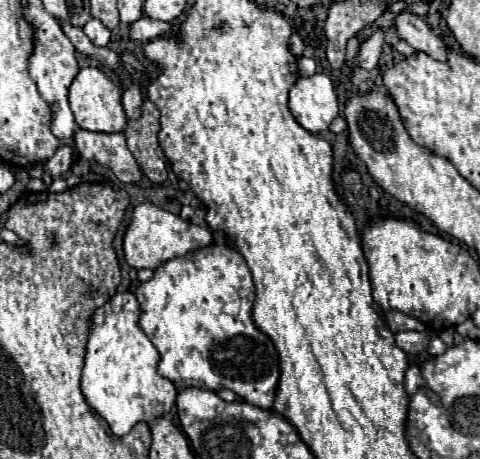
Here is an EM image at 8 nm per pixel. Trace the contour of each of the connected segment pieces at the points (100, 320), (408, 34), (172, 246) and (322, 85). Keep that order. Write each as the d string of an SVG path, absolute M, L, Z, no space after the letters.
M122 292L116 294L108 304L96 310L94 320L92 320L92 330L86 346L86 364L82 368L82 392L88 400L88 404L108 422L110 430L116 436L124 436L132 430L134 424L138 422L150 422L154 418L160 418L168 414L176 402L176 386L162 378L156 370L158 366L158 350L154 344L148 340L144 330L138 326L140 318L140 304L132 292Z
M402 14L396 18L394 26L398 28L400 38L406 40L410 46L414 46L418 52L424 52L440 62L448 60L446 42L440 36L436 36L420 16Z
M140 204L134 208L132 224L124 236L124 256L132 268L156 270L166 260L172 260L172 258L184 256L192 250L210 246L212 240L214 238L208 228L202 228L202 226L188 222L188 220L182 220L180 216L166 212L154 204Z
M326 74L298 78L290 90L288 108L308 132L316 134L326 130L338 116L338 98L332 80Z

